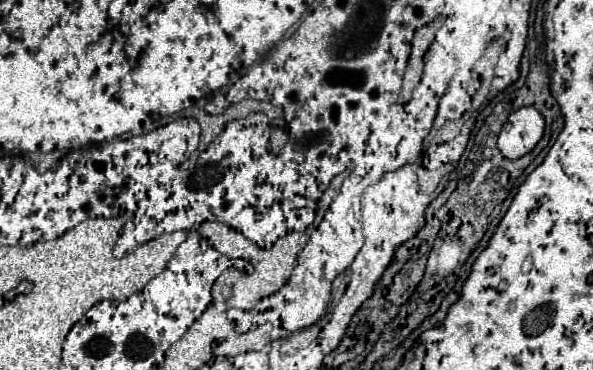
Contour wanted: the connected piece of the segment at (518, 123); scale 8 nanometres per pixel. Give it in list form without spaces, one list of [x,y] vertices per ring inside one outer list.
[[[522,107],[510,113],[498,135],[498,149],[506,159],[520,159],[530,153],[544,137],[546,121],[534,107]]]

